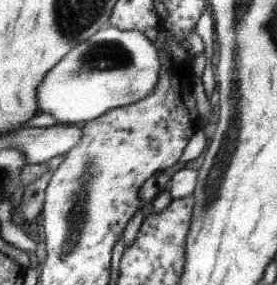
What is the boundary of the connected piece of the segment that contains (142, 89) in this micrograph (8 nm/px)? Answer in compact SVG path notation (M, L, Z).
M108 26L106 29L96 31L86 41L78 43L46 72L46 77L42 78L42 82L36 88L38 112L39 114L46 113L54 117L56 121L67 125L74 124L76 121L96 119L108 110L140 101L150 95L158 82L158 72L160 72L158 49L143 32L122 31L122 29Z

